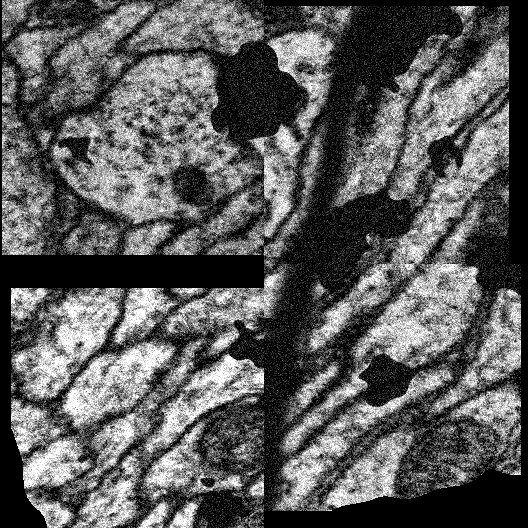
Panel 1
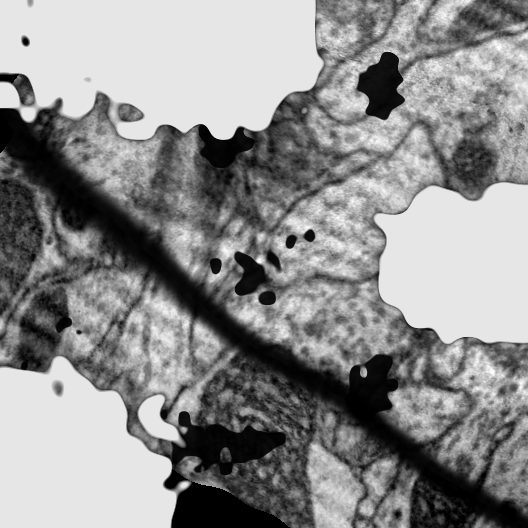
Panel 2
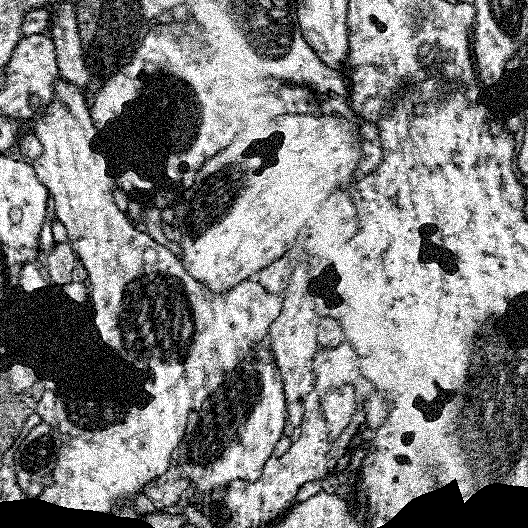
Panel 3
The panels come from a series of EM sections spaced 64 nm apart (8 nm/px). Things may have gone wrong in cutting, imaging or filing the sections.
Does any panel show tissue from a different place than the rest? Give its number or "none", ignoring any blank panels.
1

